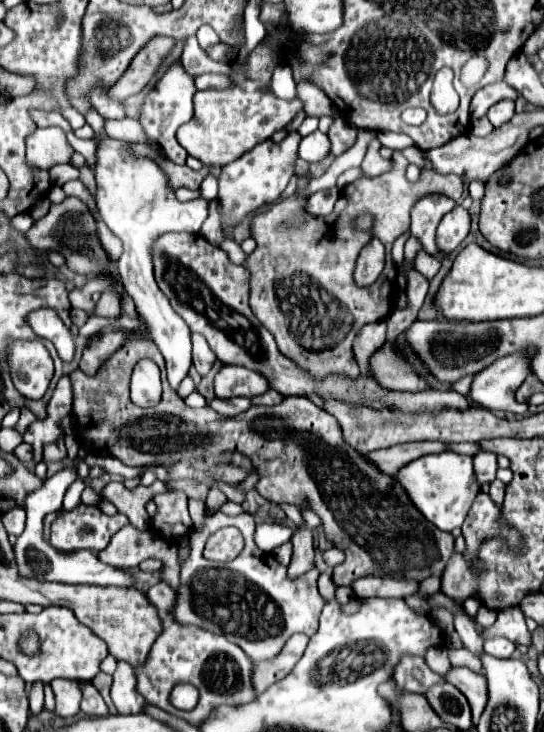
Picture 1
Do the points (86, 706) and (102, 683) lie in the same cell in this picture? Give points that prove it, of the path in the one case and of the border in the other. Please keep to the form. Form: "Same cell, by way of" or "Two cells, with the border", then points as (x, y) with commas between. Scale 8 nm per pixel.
Two cells, with the border (91, 681), (91, 684), (93, 684), (93, 686), (97, 688), (97, 690), (101, 693), (103, 700), (110, 707)

